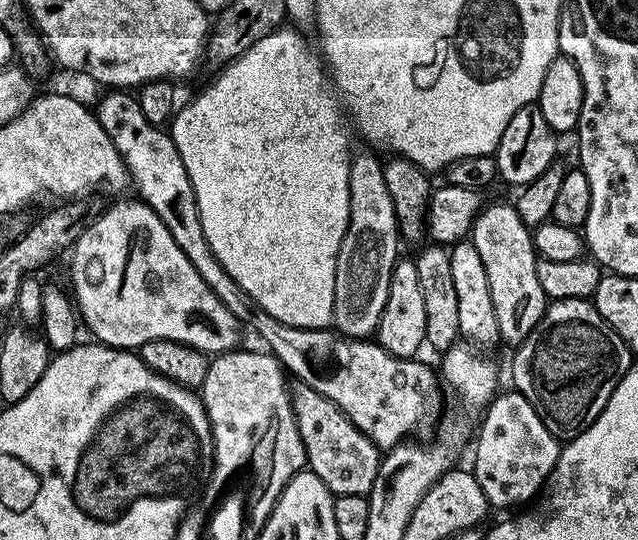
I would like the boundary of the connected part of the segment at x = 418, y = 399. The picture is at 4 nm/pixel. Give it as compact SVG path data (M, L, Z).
M127 91L106 93L97 106L99 124L105 133L109 133L117 153L121 153L130 182L139 190L138 198L150 205L161 221L165 221L165 229L173 233L173 241L177 241L181 253L185 253L193 269L201 273L201 281L217 293L217 301L221 301L221 305L225 305L225 309L229 309L244 328L252 327L267 342L266 350L290 374L292 371L298 382L329 397L329 401L340 407L349 421L353 421L353 425L357 425L357 429L361 429L361 433L365 433L365 437L369 437L369 441L373 441L373 445L383 453L410 436L407 434L417 430L427 418L440 418L440 384L436 372L434 375L425 364L418 363L418 358L398 359L370 338L348 339L331 329L285 325L265 313L265 309L261 309L261 305L257 305L257 301L253 301L253 297L249 297L249 293L245 293L213 257L201 229L201 217L185 161L181 161L181 153L170 134L149 123L134 94Z

